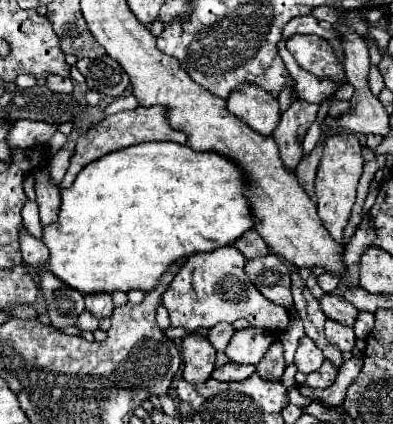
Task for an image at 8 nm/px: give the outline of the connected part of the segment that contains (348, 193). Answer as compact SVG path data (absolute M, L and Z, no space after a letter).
M333 133L325 139L323 145L323 155L319 161L319 171L315 179L315 189L317 189L317 199L319 199L319 217L325 225L325 229L331 233L335 241L341 243L343 239L343 227L349 221L353 203L355 203L355 191L359 177L363 173L363 157L361 157L361 145L359 137L353 133Z

